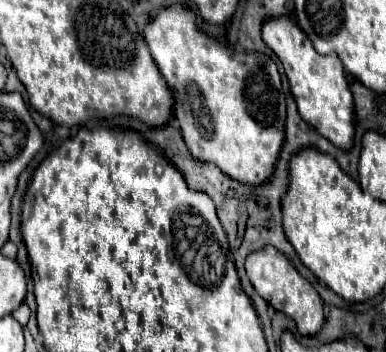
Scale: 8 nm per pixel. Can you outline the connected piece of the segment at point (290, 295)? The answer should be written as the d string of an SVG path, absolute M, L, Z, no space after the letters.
M261 248L261 252L253 252L253 256L247 256L245 260L245 270L255 286L255 290L279 312L291 316L297 322L297 328L305 336L315 336L323 322L325 322L325 312L323 312L323 302L317 290L297 272L297 268L289 262L289 258L277 248Z

